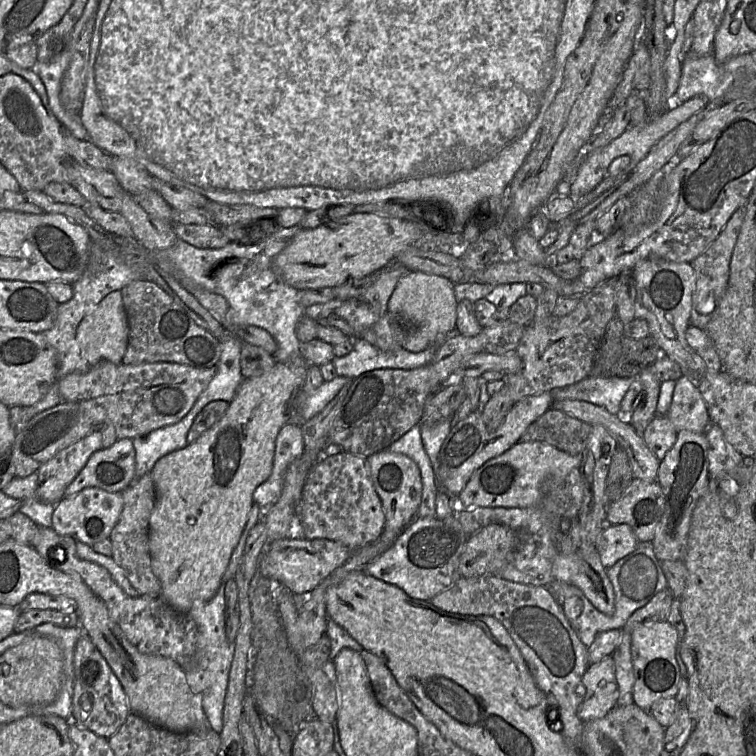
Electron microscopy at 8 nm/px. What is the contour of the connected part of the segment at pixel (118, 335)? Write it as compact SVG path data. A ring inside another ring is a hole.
M113 291L106 295L82 319L76 333L76 340L80 348L81 356L88 362L90 367L97 365L101 361L109 361L114 364L122 363L127 349L128 338L128 320L120 291Z

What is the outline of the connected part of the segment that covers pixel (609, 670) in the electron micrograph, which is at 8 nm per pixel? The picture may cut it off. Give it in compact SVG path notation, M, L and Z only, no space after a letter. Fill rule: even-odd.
M611 655L590 664L581 684L584 685L585 694L581 697L577 715L582 721L603 718L617 706L619 690Z

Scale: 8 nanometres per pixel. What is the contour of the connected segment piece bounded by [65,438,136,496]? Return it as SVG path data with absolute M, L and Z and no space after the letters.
M118 439L112 446L94 452L65 490L65 496L87 487L121 493L136 479L132 439Z

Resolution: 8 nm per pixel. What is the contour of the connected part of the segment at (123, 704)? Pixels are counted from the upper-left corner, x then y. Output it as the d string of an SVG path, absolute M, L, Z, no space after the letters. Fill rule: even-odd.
M85 633L75 646L74 673L72 722L109 739L125 722L131 710L119 679Z

